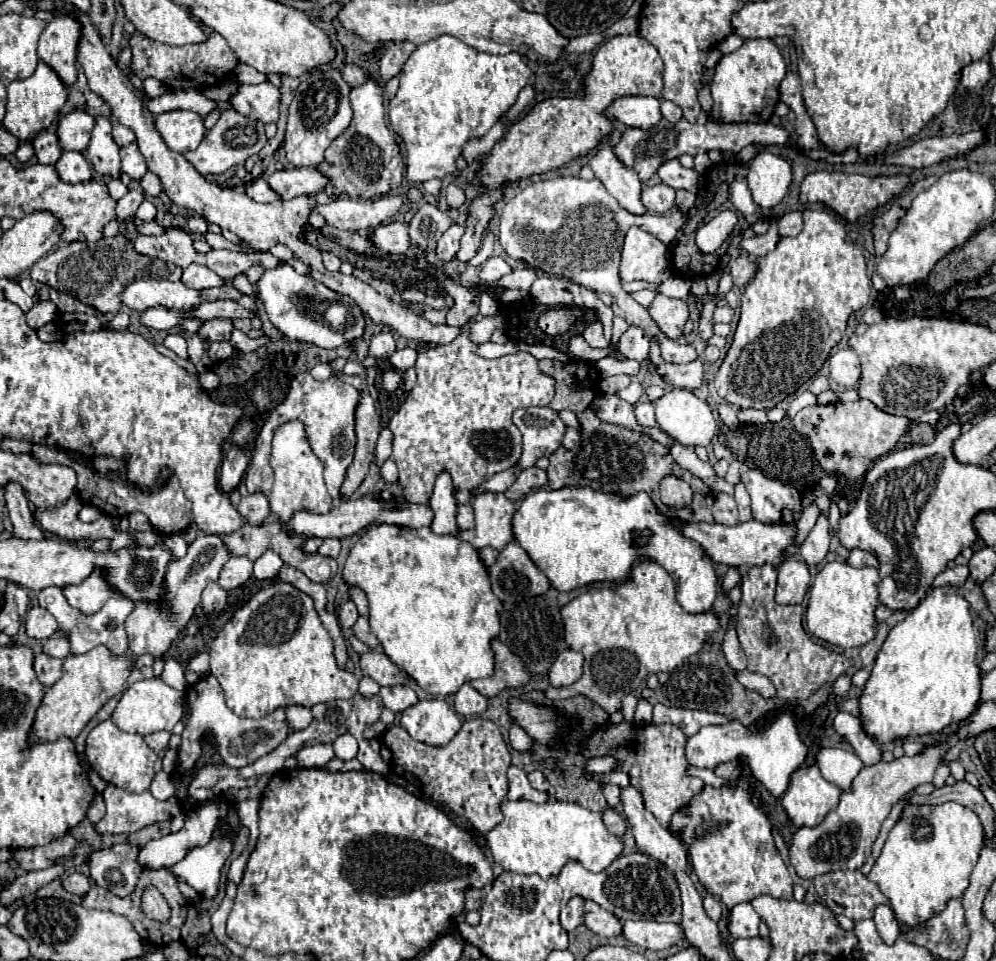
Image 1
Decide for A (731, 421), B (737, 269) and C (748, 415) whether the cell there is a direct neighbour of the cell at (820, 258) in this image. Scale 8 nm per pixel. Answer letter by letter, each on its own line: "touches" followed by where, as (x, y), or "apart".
A: touches (730, 403)
B: touches (752, 276)
C: touches (753, 408)

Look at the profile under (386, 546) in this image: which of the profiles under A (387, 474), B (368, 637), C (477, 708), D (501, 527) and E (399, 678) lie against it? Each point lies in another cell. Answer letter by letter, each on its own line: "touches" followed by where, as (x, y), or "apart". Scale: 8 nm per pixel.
A: apart
B: touches (373, 633)
C: touches (461, 686)
D: touches (468, 542)
E: touches (395, 663)

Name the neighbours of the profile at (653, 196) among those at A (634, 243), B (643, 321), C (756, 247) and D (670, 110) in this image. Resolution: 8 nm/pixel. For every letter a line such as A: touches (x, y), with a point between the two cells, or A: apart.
A: apart
B: touches (660, 213)
C: apart
D: apart

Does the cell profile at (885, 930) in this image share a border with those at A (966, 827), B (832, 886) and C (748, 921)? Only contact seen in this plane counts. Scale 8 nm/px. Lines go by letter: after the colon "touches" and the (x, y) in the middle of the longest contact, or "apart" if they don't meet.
A: touches (894, 914)
B: touches (876, 906)
C: apart

